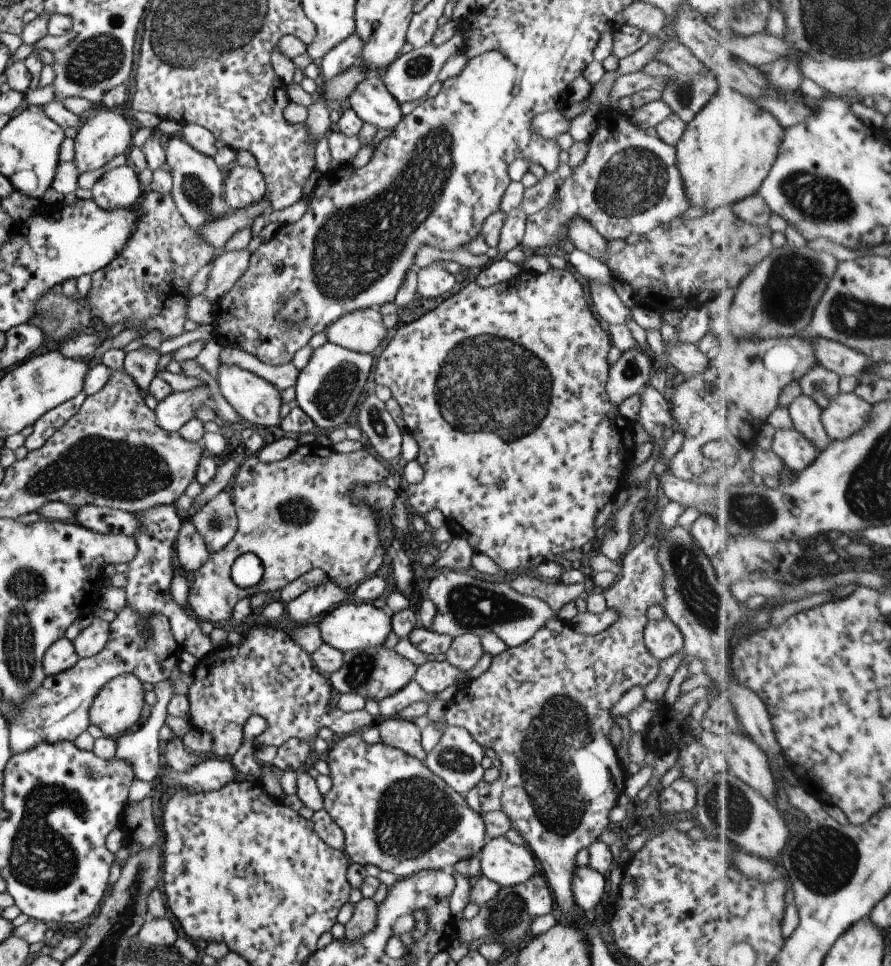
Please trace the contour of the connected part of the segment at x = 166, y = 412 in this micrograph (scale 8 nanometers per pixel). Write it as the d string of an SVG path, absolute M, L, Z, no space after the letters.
M206 384L196 390L186 392L171 392L164 400L160 401L154 410L156 422L166 432L176 432L186 424L196 411L203 405L211 405L214 400Z

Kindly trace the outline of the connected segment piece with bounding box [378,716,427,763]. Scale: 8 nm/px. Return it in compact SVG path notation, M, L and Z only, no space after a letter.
M401 717L386 718L378 724L381 743L386 746L397 748L424 762L426 751L420 743L421 728L413 721Z

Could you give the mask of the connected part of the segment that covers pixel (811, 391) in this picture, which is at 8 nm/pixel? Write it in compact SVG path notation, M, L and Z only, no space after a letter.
M822 363L811 369L801 380L804 393L812 396L826 410L834 398L841 393L841 376Z

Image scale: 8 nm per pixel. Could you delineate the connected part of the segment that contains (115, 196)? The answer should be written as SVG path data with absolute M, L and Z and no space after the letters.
M124 164L106 171L89 191L102 210L128 210L138 207L145 189L136 172Z

